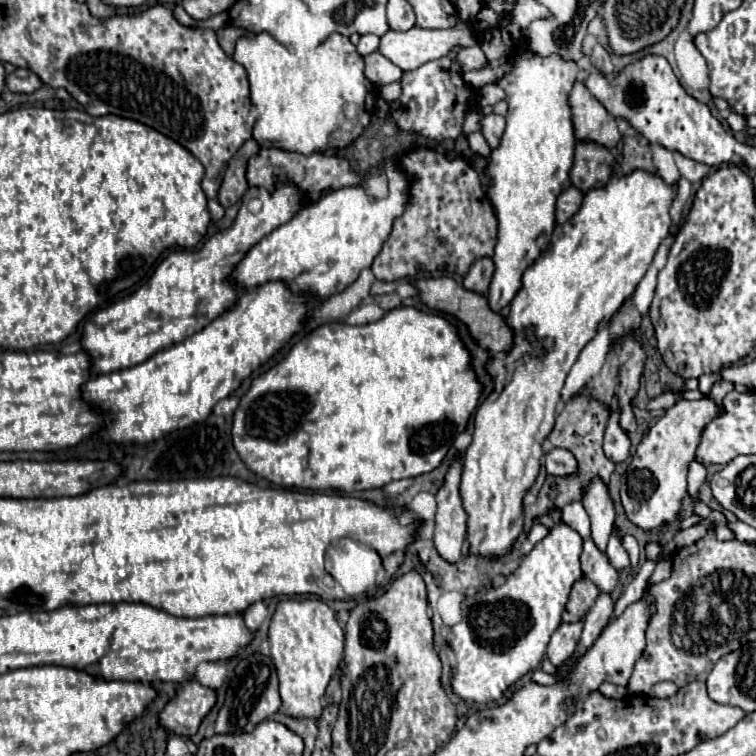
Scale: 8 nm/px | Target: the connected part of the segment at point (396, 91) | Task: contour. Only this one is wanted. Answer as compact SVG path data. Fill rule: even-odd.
M392 82L392 84L388 84L388 86L384 86L384 88L380 88L380 96L386 100L386 102L394 102L396 98L400 98L400 84L398 82Z

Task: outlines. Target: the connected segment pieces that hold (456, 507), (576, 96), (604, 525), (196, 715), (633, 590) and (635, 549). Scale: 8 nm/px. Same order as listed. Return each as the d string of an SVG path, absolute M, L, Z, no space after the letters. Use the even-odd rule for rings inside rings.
M462 452L456 454L454 462L450 464L444 484L436 492L438 512L436 512L436 530L434 530L434 544L442 558L448 562L456 562L462 554L462 540L466 536L466 510L460 498L460 474L462 474Z
M582 82L570 92L570 106L574 114L574 130L578 140L590 140L602 144L606 148L616 148L620 140L620 132L612 114L588 94L588 88Z
M594 476L588 482L580 502L582 502L582 506L588 512L590 522L592 522L592 540L594 540L596 548L600 552L604 552L608 536L612 534L616 510L614 510L614 500L610 496L610 490L602 482L602 478Z
M196 680L180 684L174 698L158 714L160 726L178 736L190 738L196 734L202 718L212 710L214 704L216 692L212 688L200 686Z
M644 562L642 564L642 568L640 568L640 572L632 578L632 582L624 588L624 594L618 598L618 602L616 602L616 608L614 608L614 616L612 616L612 620L616 620L624 610L626 610L626 606L628 604L632 604L632 602L638 602L642 596L644 596L644 586L646 586L646 582L648 582L648 578L650 578L650 574L654 572L657 562Z
M625 535L621 540L621 543L624 548L626 548L629 553L630 563L633 567L639 565L639 555L640 555L640 546L634 537L629 537L632 535Z

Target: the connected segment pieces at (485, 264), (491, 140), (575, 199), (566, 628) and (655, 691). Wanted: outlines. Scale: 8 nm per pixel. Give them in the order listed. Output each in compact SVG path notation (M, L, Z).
M490 258L476 260L472 264L472 270L464 278L464 288L470 290L470 292L486 296L488 294L488 284L490 284L490 278L492 278L492 270L494 270L494 266L492 266Z
M486 114L480 120L480 132L484 134L490 148L496 148L500 144L500 134L504 134L504 126L506 126L506 120L504 116L498 116L498 114Z
M574 186L564 190L560 196L558 196L558 202L556 202L556 222L558 224L564 224L568 218L572 218L572 214L576 214L576 210L580 208L582 204L582 192L576 190Z
M578 620L578 622L562 622L558 626L558 630L550 636L546 656L554 666L564 662L572 654L574 646L576 646L576 642L580 638L580 630L582 630L582 620Z
M658 682L658 684L652 688L650 696L654 696L654 698L668 698L668 696L672 696L672 694L676 694L676 692L678 692L678 686L676 686L674 682Z

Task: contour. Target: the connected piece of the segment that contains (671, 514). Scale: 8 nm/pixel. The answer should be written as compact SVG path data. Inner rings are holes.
M702 396L700 400L694 400L694 402L680 400L650 426L646 438L642 438L636 454L632 456L632 462L628 464L628 470L624 476L626 484L622 484L622 490L620 490L622 506L628 518L636 526L640 526L642 530L652 530L678 518L680 502L682 498L688 496L686 474L688 474L690 462L694 460L696 446L700 444L700 432L708 422L718 418L722 412L724 408L716 404L710 396Z

